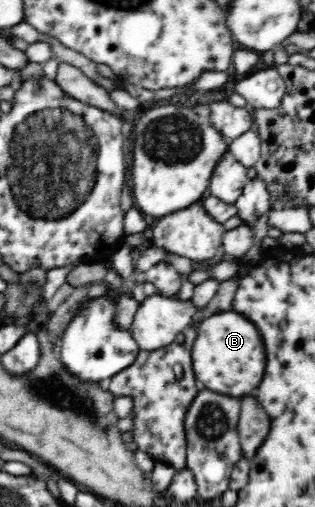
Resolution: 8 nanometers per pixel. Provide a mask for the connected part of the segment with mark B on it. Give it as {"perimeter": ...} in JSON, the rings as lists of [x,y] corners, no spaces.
{"perimeter":[[[232,308],[222,310],[205,318],[200,324],[192,350],[193,369],[197,382],[201,388],[208,388],[228,396],[244,397],[246,394],[254,394],[252,390],[258,388],[262,382],[264,370],[266,368],[266,345],[261,337],[258,327],[243,314],[236,312]]]}

